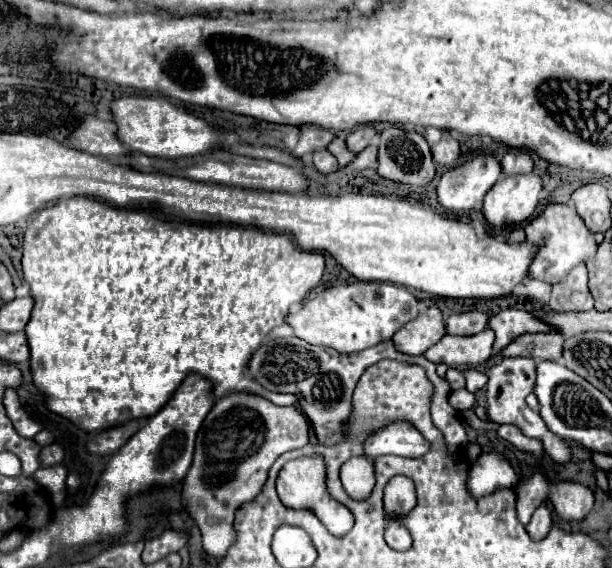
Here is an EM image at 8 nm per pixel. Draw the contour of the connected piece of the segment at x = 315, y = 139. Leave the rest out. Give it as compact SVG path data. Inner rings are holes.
M305 126L305 128L301 128L299 144L295 148L295 154L297 156L305 156L305 154L311 154L315 150L327 148L333 138L335 138L335 134L331 130L317 128L317 126Z

